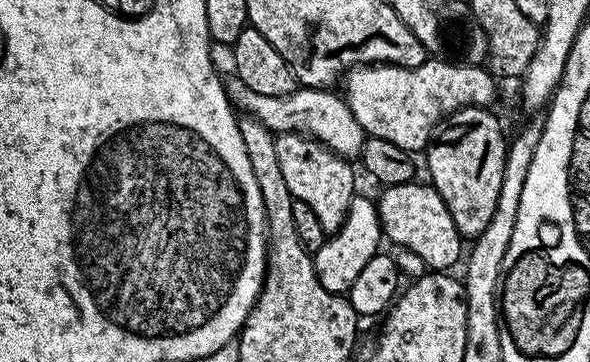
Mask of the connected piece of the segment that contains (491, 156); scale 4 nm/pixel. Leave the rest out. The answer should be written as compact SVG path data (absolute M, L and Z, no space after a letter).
M467 106L440 119L426 147L430 185L445 201L454 226L464 240L474 240L494 217L498 194L502 192L502 172L509 143L500 131L500 122L491 109Z

